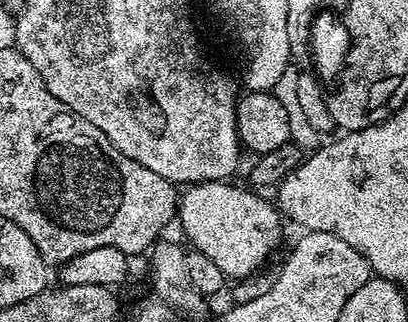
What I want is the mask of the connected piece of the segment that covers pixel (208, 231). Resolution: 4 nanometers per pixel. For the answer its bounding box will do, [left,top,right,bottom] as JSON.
[176,181,284,281]

